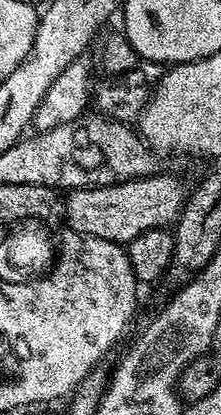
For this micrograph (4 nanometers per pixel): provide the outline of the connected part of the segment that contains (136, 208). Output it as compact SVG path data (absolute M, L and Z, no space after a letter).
M155 172L147 178L133 178L111 186L83 186L65 195L66 223L69 229L88 238L129 244L140 232L160 230L177 223L188 197L185 186L174 174Z

